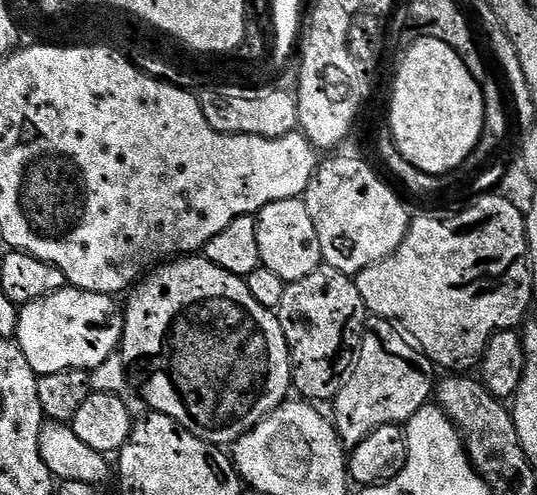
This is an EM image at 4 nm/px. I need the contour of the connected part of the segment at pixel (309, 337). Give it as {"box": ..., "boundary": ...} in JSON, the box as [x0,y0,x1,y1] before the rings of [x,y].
{"box":[277,265,365,401],"boundary":[[[320,265],[319,268],[313,273],[309,273],[309,277],[301,277],[301,281],[296,283],[288,283],[285,293],[281,297],[281,305],[277,308],[277,314],[279,317],[279,324],[281,329],[285,333],[285,341],[289,345],[291,350],[291,382],[294,390],[300,391],[302,398],[307,401],[319,401],[315,399],[327,399],[327,401],[334,400],[335,395],[343,387],[343,380],[347,378],[351,373],[351,368],[357,358],[357,335],[354,335],[355,327],[354,323],[358,321],[359,314],[364,314],[365,308],[363,306],[363,298],[361,293],[357,289],[354,278],[345,273],[341,273],[337,269],[326,265]]]}

